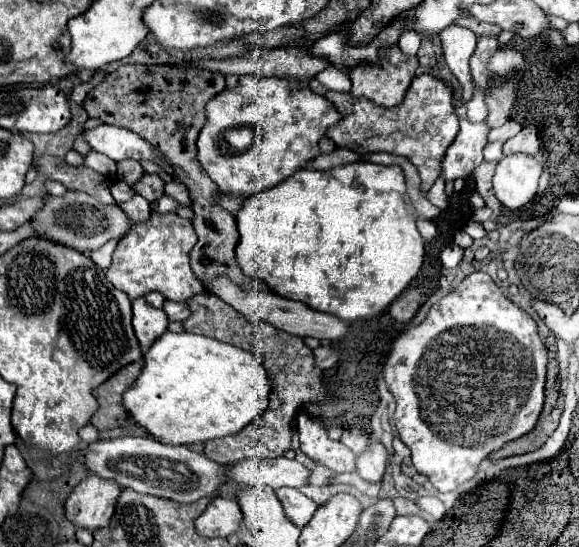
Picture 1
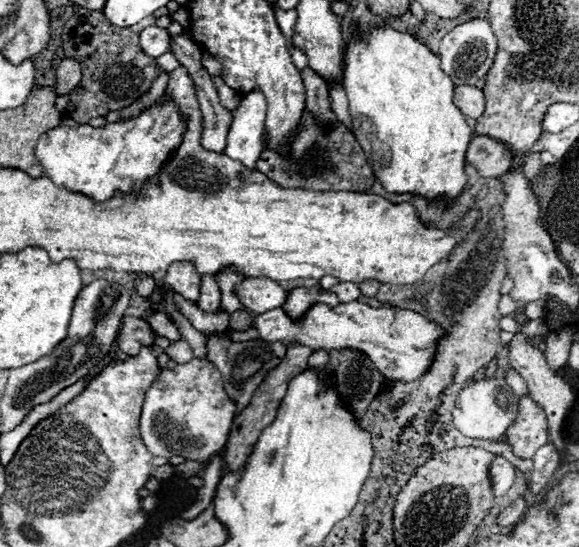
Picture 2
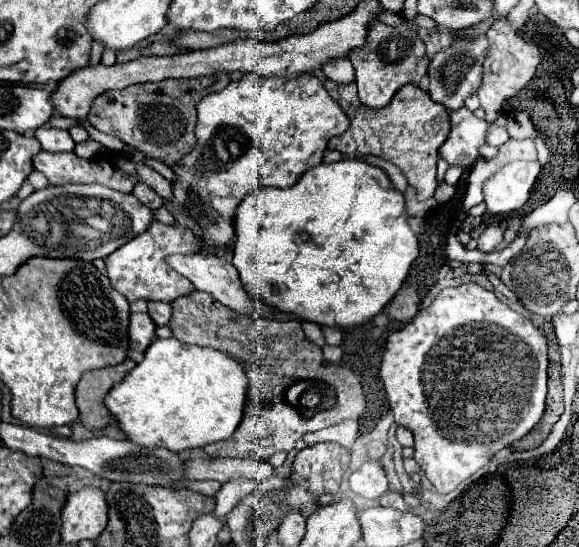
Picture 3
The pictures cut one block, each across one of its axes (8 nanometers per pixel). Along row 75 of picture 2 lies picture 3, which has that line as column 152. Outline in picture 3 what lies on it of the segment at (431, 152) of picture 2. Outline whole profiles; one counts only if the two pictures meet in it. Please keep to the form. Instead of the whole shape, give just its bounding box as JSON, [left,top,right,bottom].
[106,336,250,452]

